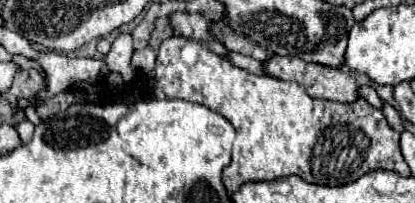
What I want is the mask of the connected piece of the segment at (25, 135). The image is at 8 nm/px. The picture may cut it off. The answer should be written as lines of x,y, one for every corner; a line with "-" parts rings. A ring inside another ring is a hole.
25,119
25,121
21,121
21,123
17,125
17,133
19,133
19,137
21,137
21,143
23,143
23,145
27,145
27,143
29,143
29,139
33,137
33,129
35,129
35,125
33,125
33,123
29,123
27,119

